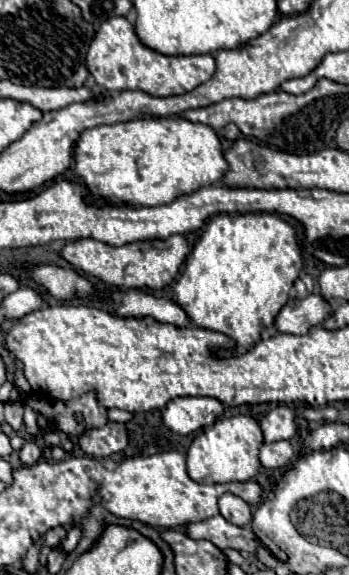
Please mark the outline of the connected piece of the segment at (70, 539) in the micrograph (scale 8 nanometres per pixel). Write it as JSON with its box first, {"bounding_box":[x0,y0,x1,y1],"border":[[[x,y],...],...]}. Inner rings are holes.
{"bounding_box":[61,524,81,552],"border":[[[74,524],[71,526],[71,528],[69,528],[69,530],[67,530],[65,538],[61,540],[61,546],[63,546],[63,550],[65,550],[65,552],[71,552],[71,550],[77,546],[79,538],[81,538],[81,530],[79,530],[77,525]]]}

